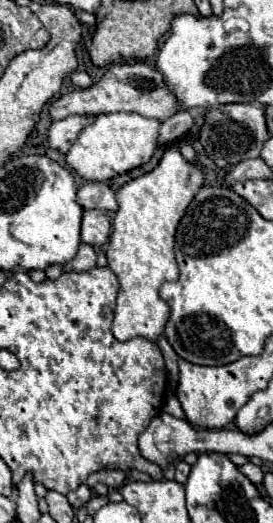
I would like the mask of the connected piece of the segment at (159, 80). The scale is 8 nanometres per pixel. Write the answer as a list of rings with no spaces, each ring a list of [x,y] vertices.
[[[137,61],[137,63],[113,63],[109,67],[109,73],[105,73],[101,81],[97,81],[87,89],[75,89],[59,97],[49,109],[53,119],[65,119],[67,115],[75,115],[75,113],[101,115],[101,113],[115,113],[115,111],[133,111],[163,123],[171,115],[181,111],[181,103],[173,95],[173,91],[163,83],[163,75],[155,67]]]

